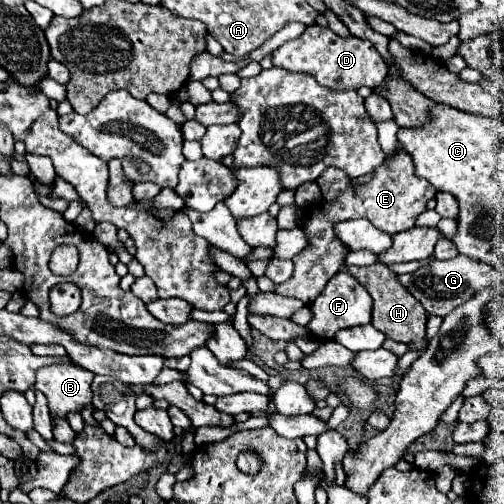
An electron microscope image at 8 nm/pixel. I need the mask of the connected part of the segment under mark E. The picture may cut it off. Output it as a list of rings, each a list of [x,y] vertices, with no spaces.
[[[399,148],[399,152],[393,158],[385,160],[383,166],[375,170],[375,178],[369,184],[353,188],[349,186],[351,180],[341,170],[325,170],[319,176],[317,184],[321,186],[323,202],[319,206],[309,208],[309,222],[303,226],[311,242],[303,252],[299,252],[299,256],[293,258],[295,264],[293,276],[287,282],[275,286],[277,294],[299,298],[305,304],[311,304],[321,294],[329,278],[333,278],[335,272],[339,272],[339,268],[343,266],[347,248],[333,234],[335,222],[351,218],[367,218],[371,224],[385,224],[385,232],[393,236],[397,232],[413,228],[417,216],[423,210],[427,210],[427,202],[437,194],[437,190],[427,180],[415,176],[413,160],[403,148]]]

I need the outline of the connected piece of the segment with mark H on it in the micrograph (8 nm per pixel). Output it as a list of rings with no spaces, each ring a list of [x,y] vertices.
[[[379,262],[371,264],[371,266],[365,266],[365,268],[349,266],[347,272],[353,278],[357,278],[357,282],[373,298],[373,320],[371,320],[371,324],[375,328],[379,328],[387,338],[407,344],[411,350],[423,350],[427,346],[427,342],[425,342],[427,312],[421,306],[421,302],[399,284],[399,278],[397,278],[395,272],[391,272],[385,264],[379,264]]]

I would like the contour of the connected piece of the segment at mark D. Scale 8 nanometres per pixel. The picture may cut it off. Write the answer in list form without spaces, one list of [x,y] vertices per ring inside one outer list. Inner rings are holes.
[[[311,26],[299,38],[285,42],[273,52],[273,64],[289,72],[301,72],[313,76],[321,86],[331,90],[357,90],[361,86],[375,88],[387,76],[387,66],[371,42],[355,36],[341,38],[331,28]]]

